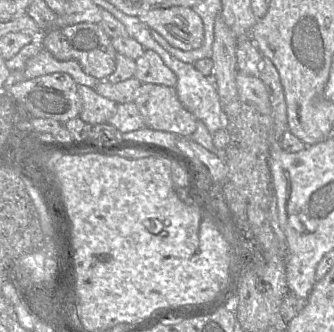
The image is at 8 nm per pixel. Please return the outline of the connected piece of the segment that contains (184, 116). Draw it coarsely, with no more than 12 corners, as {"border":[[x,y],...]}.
{"border":[[142,84],[133,102],[146,127],[185,137],[197,119],[175,87]]}

